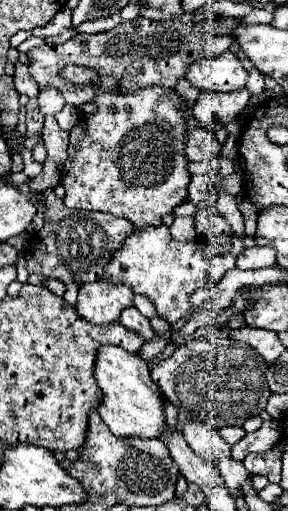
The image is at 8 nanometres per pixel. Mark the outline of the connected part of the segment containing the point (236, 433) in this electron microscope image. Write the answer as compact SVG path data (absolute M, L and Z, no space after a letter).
M228 426L228 428L222 428L220 430L220 436L226 440L226 444L230 444L230 446L234 446L242 436L244 436L246 432L244 432L244 428L240 428L240 426Z

